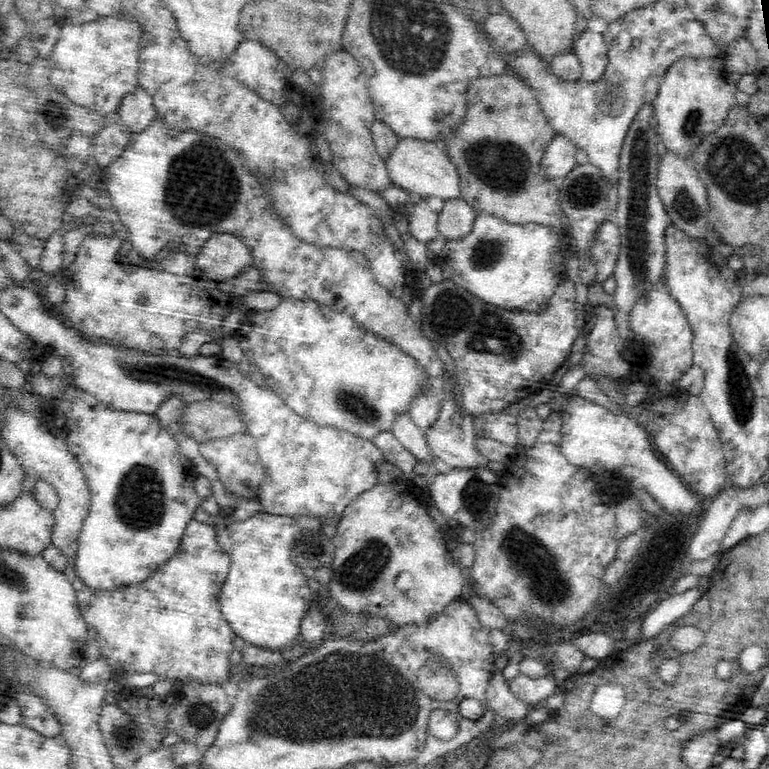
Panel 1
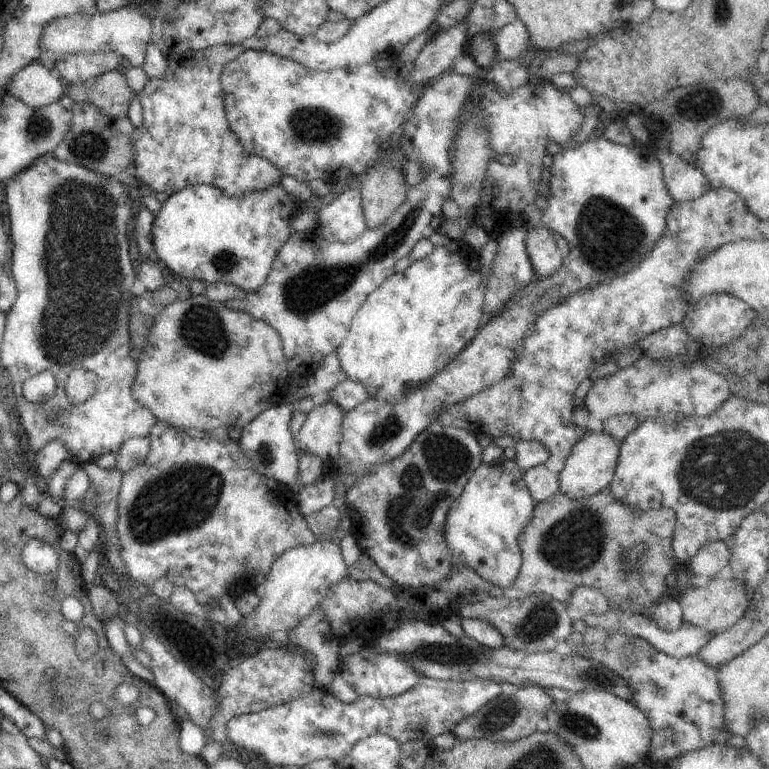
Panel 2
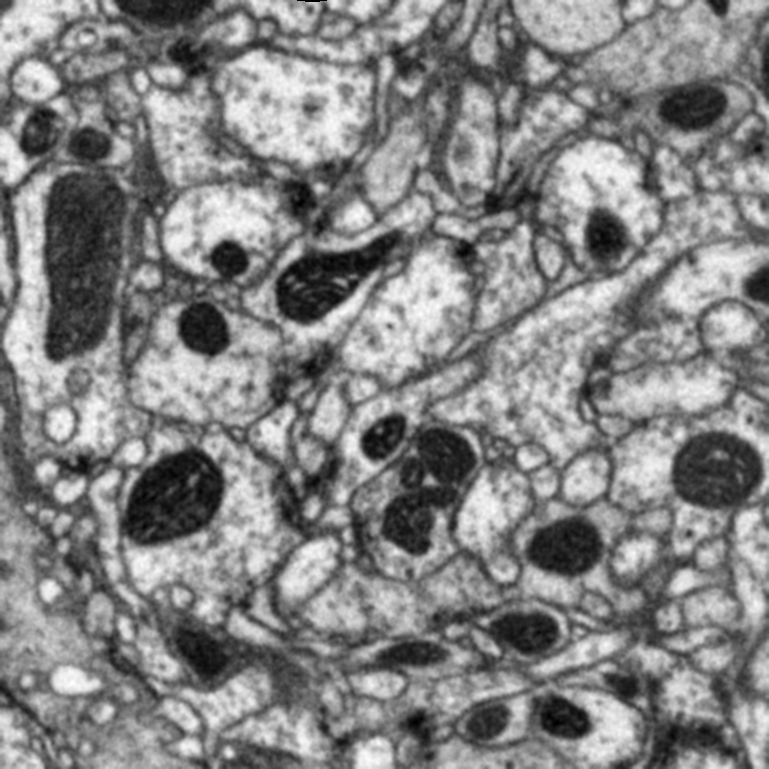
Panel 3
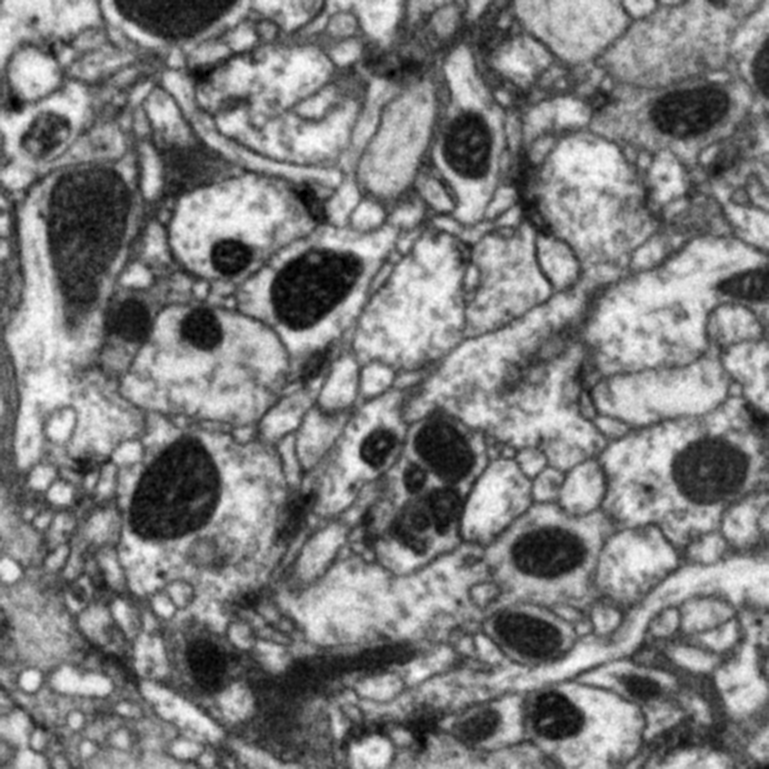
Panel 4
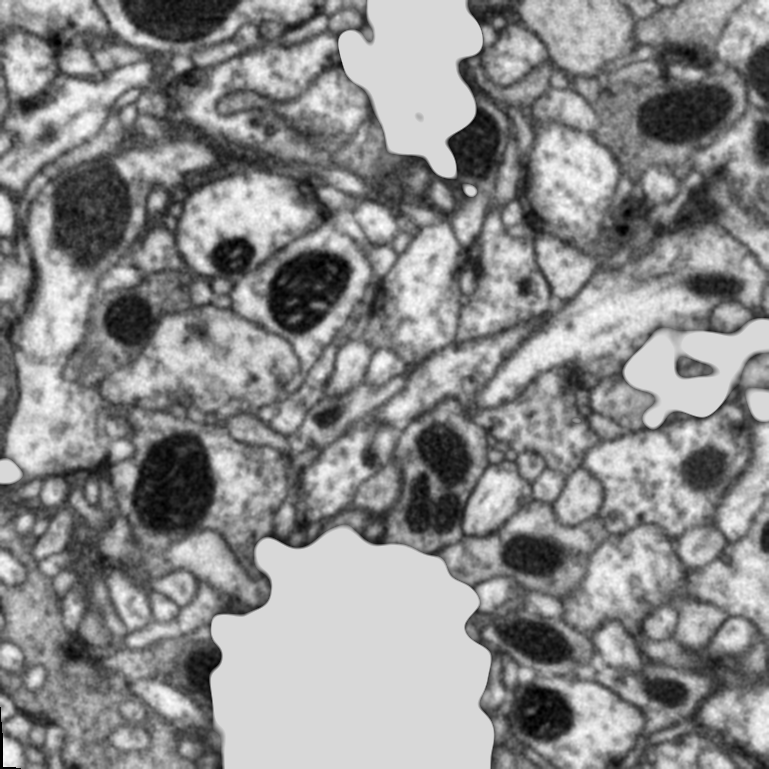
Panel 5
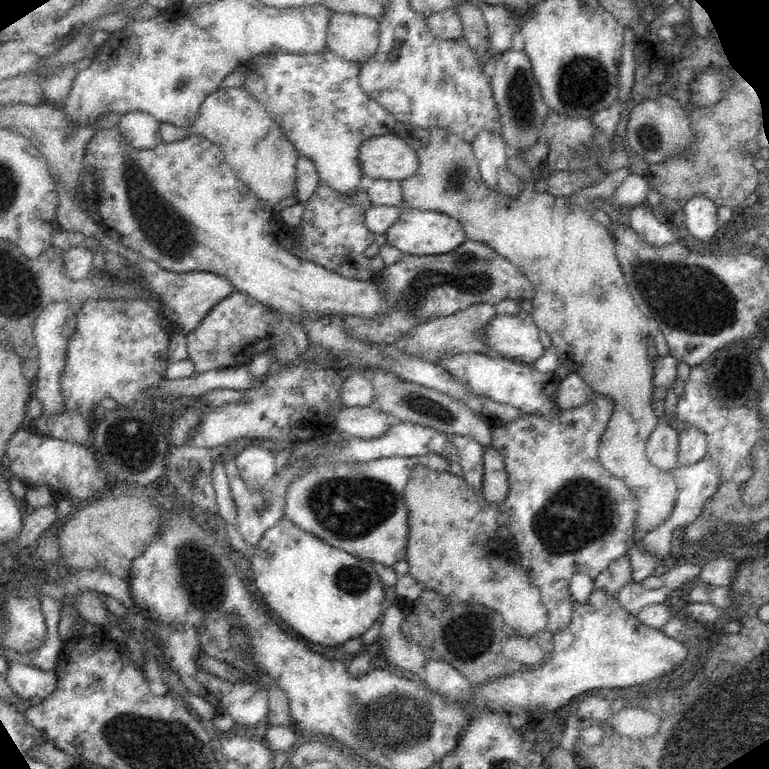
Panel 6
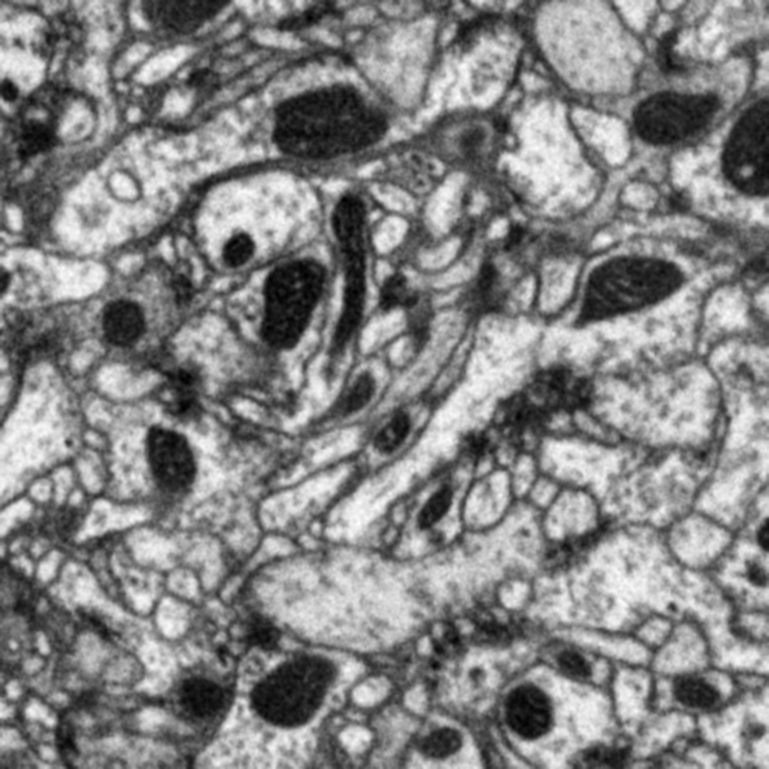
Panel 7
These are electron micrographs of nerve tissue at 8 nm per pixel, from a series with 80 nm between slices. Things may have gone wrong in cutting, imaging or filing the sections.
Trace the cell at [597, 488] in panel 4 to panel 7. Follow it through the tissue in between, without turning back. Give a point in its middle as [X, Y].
[573, 513]

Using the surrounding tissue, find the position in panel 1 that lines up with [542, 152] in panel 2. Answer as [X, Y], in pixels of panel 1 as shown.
[130, 267]

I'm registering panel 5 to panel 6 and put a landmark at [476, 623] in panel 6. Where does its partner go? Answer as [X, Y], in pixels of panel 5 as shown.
[134, 336]

